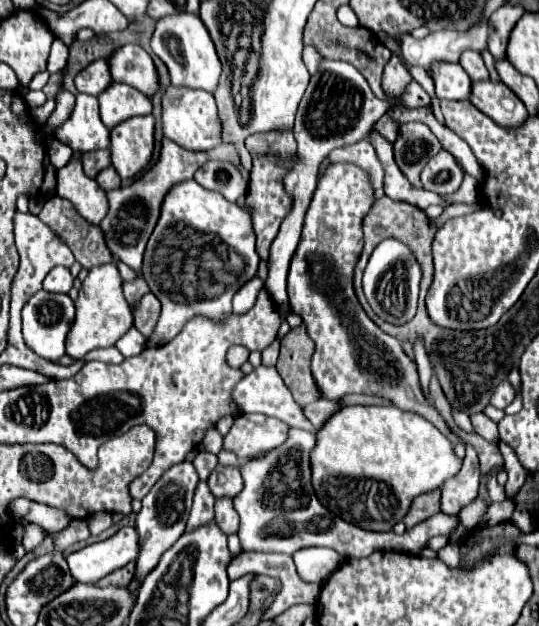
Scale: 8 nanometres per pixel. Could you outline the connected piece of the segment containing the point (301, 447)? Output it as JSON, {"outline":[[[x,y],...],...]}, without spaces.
{"outline":[[[290,429],[290,437],[284,445],[268,451],[264,457],[248,459],[242,467],[244,489],[234,497],[234,507],[240,515],[238,537],[244,551],[272,551],[294,555],[304,547],[330,547],[342,557],[368,557],[374,551],[398,551],[408,555],[420,555],[434,535],[450,535],[458,517],[436,513],[420,525],[396,535],[394,531],[372,533],[358,529],[346,521],[334,519],[330,511],[320,505],[310,483],[310,451],[314,447],[314,433],[304,429]]]}

